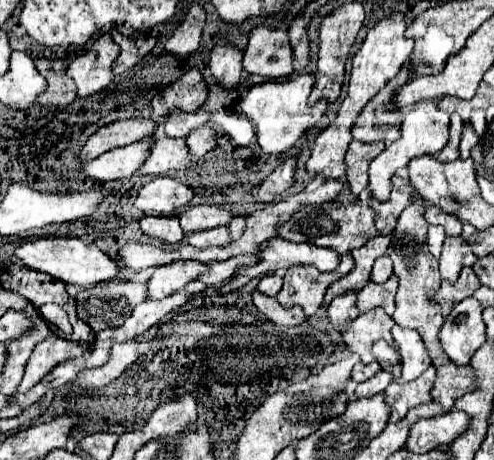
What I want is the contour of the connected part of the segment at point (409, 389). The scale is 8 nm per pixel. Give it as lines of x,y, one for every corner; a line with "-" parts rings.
434,366
426,368
426,372
422,372
422,376
414,378
410,384
398,384
392,382
390,388
386,388
386,402
392,406
392,414
390,420
400,420
402,416
406,416
406,412
416,406
416,404
424,404
430,402
430,390
434,386

